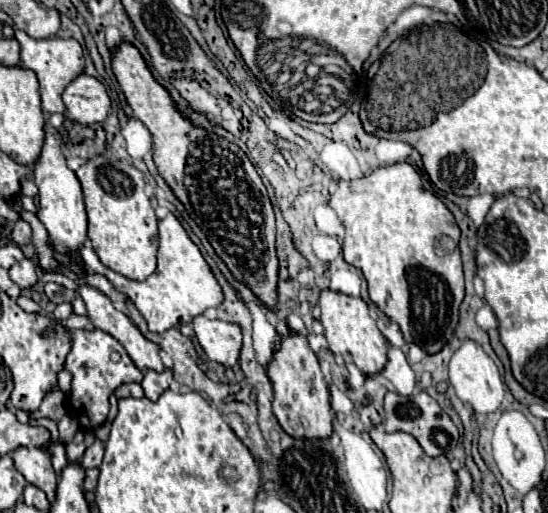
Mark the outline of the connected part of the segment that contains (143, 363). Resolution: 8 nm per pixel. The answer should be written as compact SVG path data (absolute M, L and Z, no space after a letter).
M81 284L81 286L77 288L77 296L83 298L83 302L85 302L85 306L87 306L87 314L89 314L91 324L93 324L95 328L111 334L115 340L119 340L119 342L123 344L123 348L127 350L127 354L131 356L131 360L135 362L135 366L137 366L141 372L145 372L147 368L149 368L149 370L155 370L155 372L161 372L161 370L165 368L163 362L161 362L161 358L159 358L159 354L157 354L159 346L153 344L153 342L149 342L149 340L137 330L137 326L129 320L129 316L125 316L123 312L119 312L119 310L113 306L113 302L111 302L103 292L99 292L97 288L93 288L93 286L89 286L89 284Z

